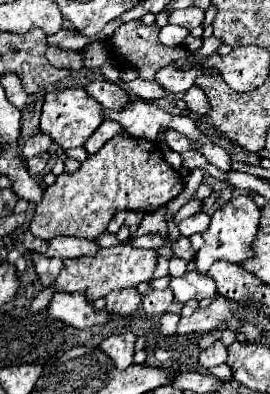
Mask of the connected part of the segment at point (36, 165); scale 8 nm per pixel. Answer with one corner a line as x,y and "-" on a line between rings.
42,153
42,155
38,155
38,157
32,157
32,159
28,159
26,163
28,163
28,171
32,173
32,175
38,175
38,173
42,173
44,169
46,169
46,163
48,163
48,159
50,159
50,153

